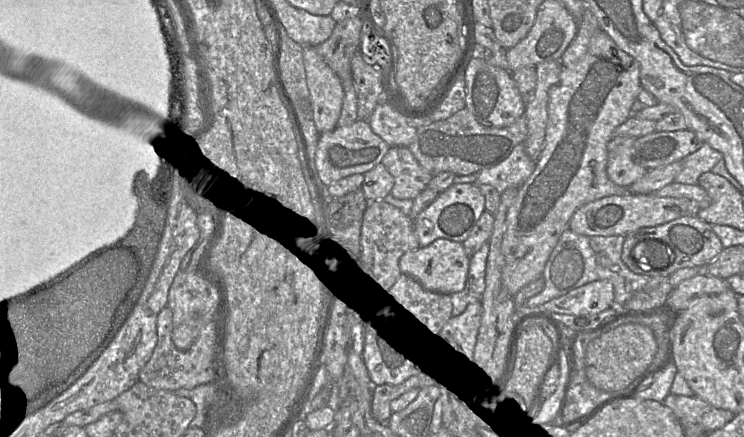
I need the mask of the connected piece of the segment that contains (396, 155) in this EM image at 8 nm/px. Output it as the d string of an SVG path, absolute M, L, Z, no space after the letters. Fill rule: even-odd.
M390 147L381 164L394 178L390 194L397 199L414 200L433 178L406 147Z

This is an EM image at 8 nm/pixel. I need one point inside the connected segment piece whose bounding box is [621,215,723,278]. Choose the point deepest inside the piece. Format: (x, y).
(692, 240)

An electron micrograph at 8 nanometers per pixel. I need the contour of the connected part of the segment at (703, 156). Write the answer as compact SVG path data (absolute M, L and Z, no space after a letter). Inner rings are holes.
M703 143L698 150L680 160L682 169L674 181L689 185L698 184L699 176L710 172L722 158L719 151L713 149L709 144Z

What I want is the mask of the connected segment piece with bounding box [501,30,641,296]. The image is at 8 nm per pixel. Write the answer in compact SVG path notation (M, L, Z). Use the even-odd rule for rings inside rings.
M598 30L590 39L590 43L586 53L577 60L574 64L562 67L558 81L549 90L548 99L548 120L545 130L544 148L539 159L536 161L536 166L530 177L518 189L517 197L510 206L506 218L506 230L502 239L501 251L505 258L505 264L502 270L502 284L510 296L514 296L521 288L530 282L542 276L546 262L556 246L561 234L568 228L569 221L574 212L581 206L603 198L609 195L621 195L629 193L628 187L619 186L613 183L607 176L606 167L608 152L607 146L613 138L614 130L624 123L631 116L631 106L638 99L638 94L641 90L640 84L640 64L639 62L620 49L615 42L602 30Z

